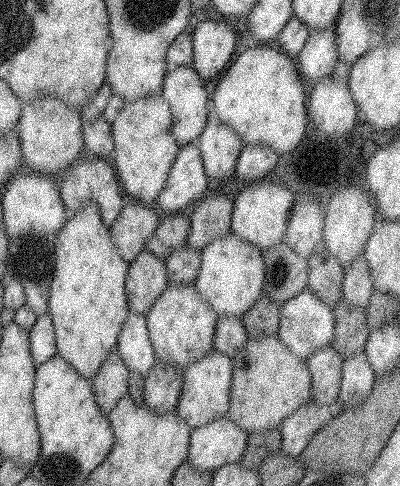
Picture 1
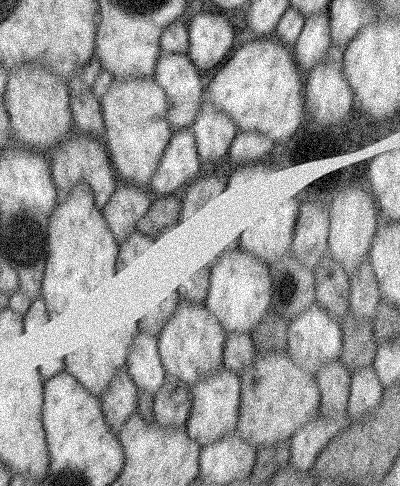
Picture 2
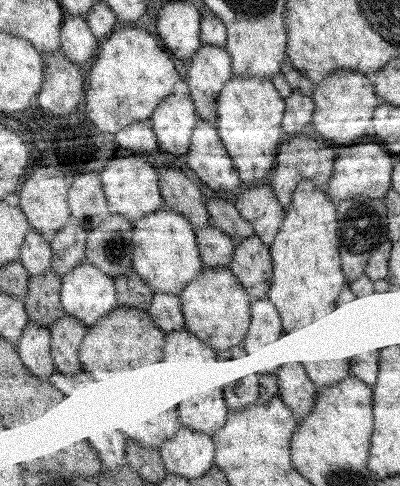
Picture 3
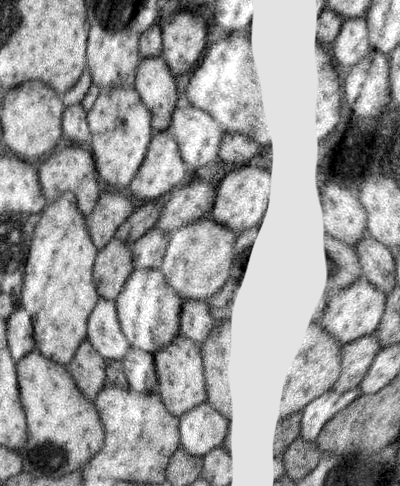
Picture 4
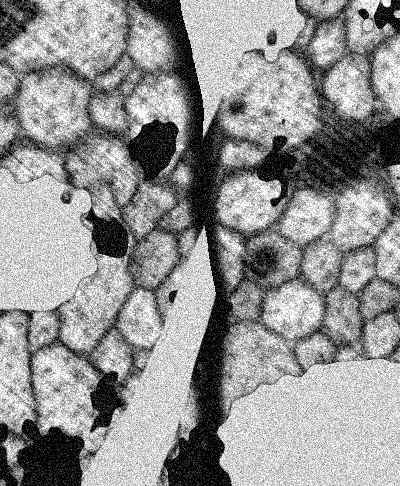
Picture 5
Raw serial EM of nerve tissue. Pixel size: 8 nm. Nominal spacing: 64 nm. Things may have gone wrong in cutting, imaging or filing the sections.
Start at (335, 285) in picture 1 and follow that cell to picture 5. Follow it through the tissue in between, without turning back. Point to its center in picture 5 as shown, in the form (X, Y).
(321, 261)

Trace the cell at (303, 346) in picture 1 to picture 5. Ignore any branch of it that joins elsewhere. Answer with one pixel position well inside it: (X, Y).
(292, 311)

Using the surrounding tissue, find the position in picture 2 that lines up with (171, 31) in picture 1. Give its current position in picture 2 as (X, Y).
(165, 18)

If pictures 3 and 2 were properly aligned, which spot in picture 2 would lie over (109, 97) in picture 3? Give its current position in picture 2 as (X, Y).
(281, 102)

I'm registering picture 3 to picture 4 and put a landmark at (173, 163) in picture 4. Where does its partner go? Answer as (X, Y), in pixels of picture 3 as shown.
(196, 148)

